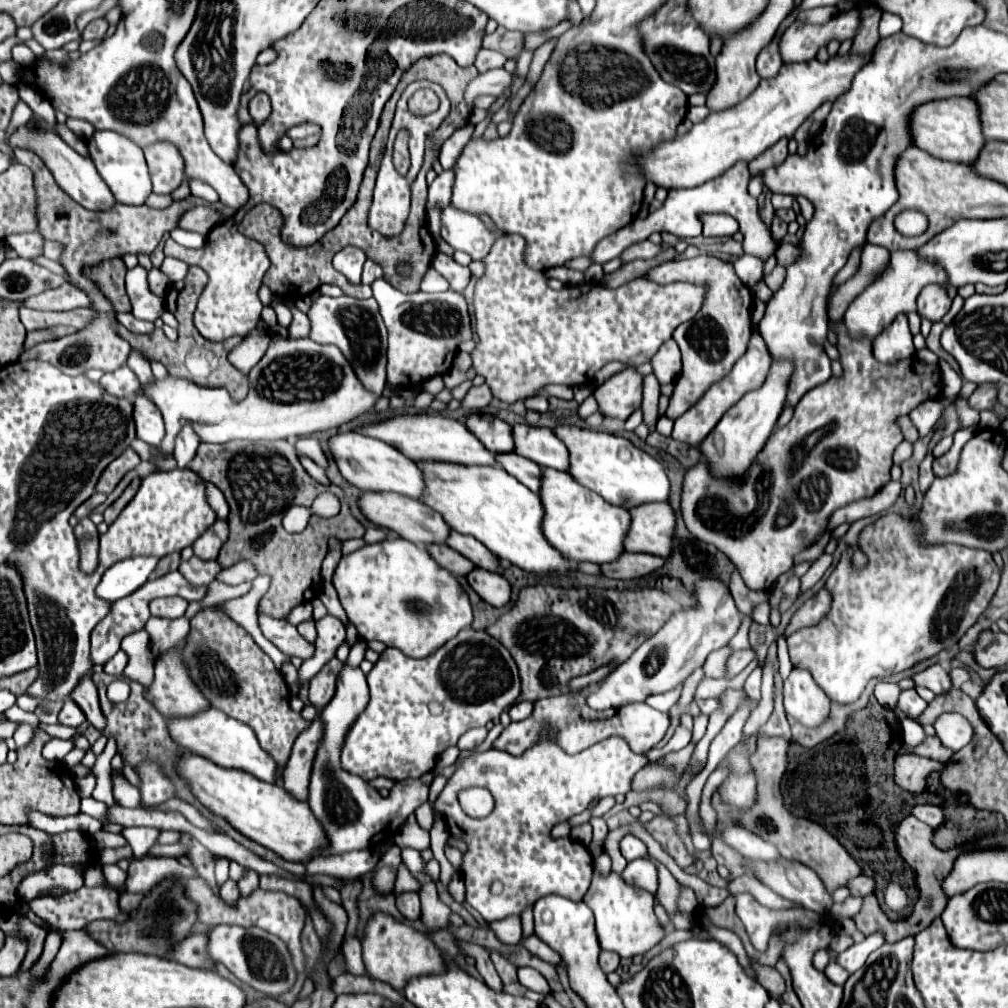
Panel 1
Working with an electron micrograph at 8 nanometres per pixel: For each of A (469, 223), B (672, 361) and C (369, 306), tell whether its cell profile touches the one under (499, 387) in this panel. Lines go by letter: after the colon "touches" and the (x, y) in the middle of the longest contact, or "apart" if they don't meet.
A: touches (490, 249)
B: touches (658, 348)
C: apart

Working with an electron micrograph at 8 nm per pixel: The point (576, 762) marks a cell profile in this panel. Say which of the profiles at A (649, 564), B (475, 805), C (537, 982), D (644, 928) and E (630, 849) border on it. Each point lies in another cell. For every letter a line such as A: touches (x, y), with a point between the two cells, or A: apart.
A: apart
B: touches (471, 815)
C: apart
D: touches (588, 887)
E: apart

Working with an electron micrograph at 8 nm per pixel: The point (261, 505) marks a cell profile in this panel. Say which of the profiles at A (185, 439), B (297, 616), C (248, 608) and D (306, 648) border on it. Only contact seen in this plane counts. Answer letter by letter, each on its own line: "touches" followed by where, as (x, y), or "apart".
A: touches (194, 456)
B: touches (297, 605)
C: touches (266, 590)
D: touches (271, 616)

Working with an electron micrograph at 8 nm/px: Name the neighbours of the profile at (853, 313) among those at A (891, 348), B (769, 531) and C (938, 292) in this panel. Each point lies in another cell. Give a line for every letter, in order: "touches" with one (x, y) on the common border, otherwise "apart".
A: touches (888, 325)
B: touches (854, 336)
C: touches (923, 287)

